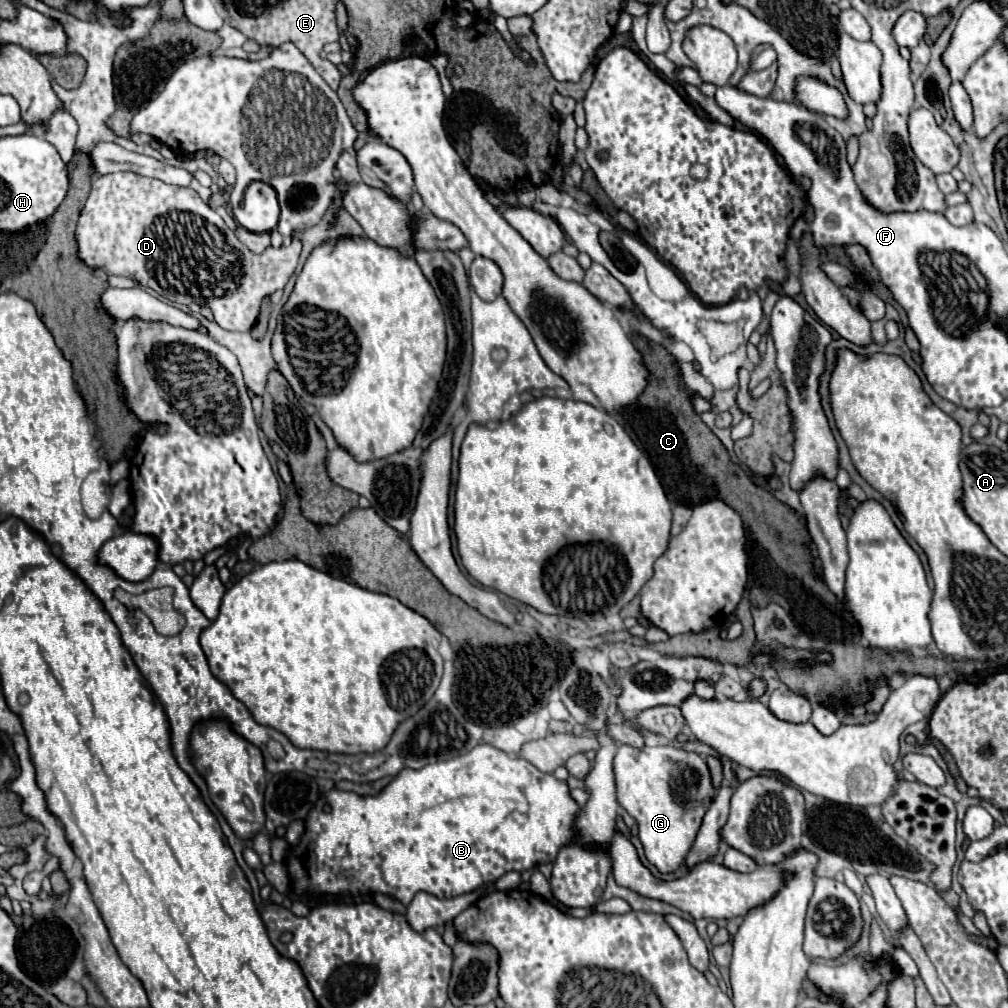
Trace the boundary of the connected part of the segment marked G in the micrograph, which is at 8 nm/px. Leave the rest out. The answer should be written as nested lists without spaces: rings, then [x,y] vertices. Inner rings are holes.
[[[620,745],[614,757],[614,777],[618,803],[638,821],[638,837],[648,861],[662,873],[676,871],[686,859],[714,797],[706,761],[672,745],[642,749]]]

